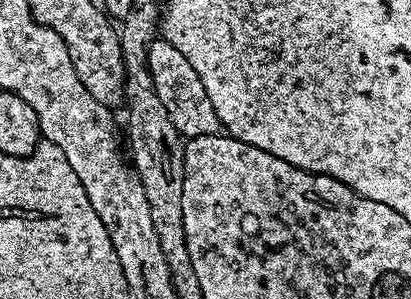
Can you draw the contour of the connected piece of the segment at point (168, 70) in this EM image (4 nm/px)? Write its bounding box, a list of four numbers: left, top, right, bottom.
[147,39,222,138]

